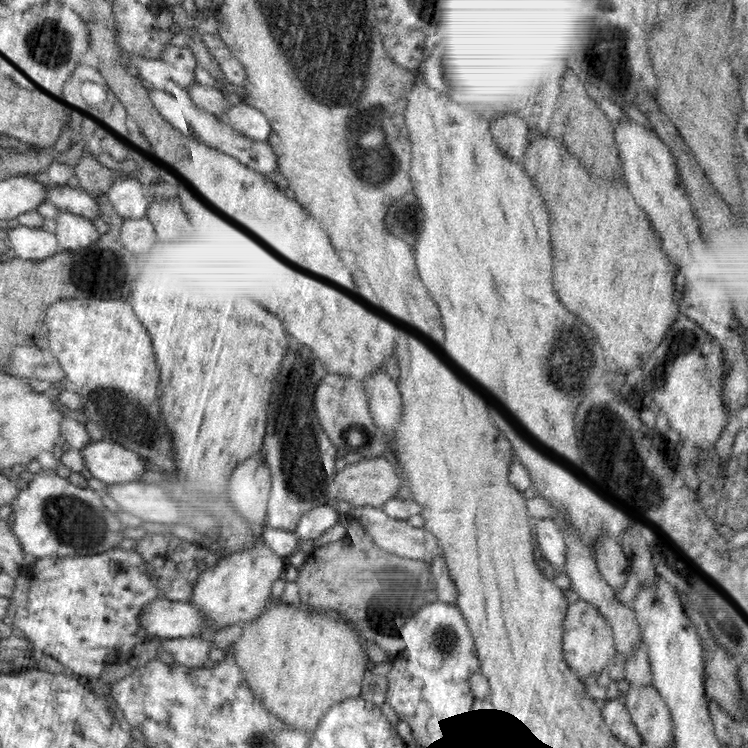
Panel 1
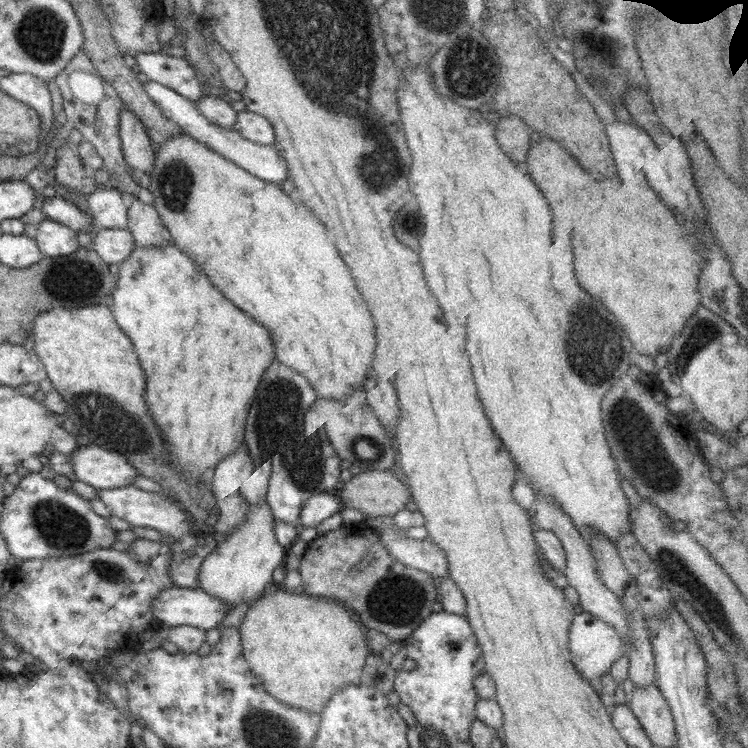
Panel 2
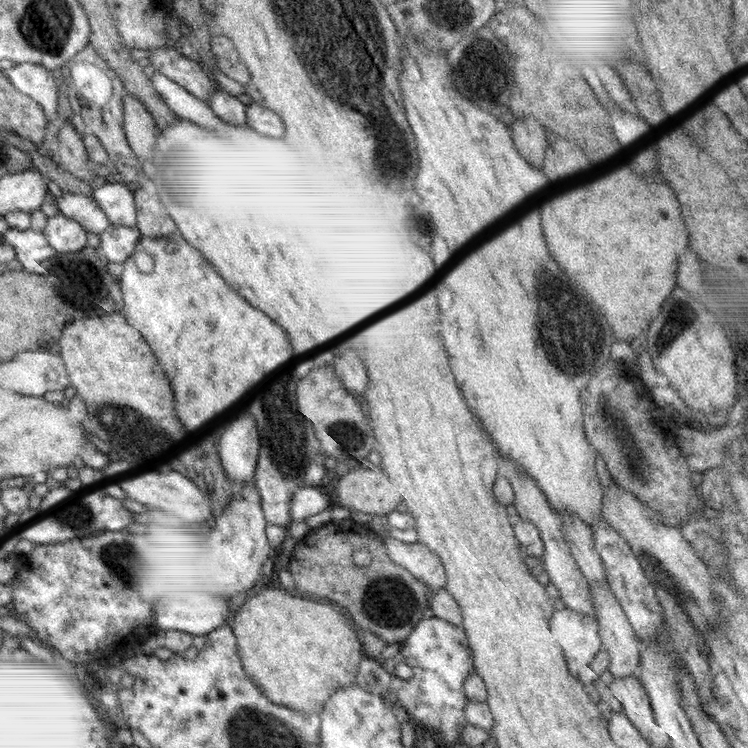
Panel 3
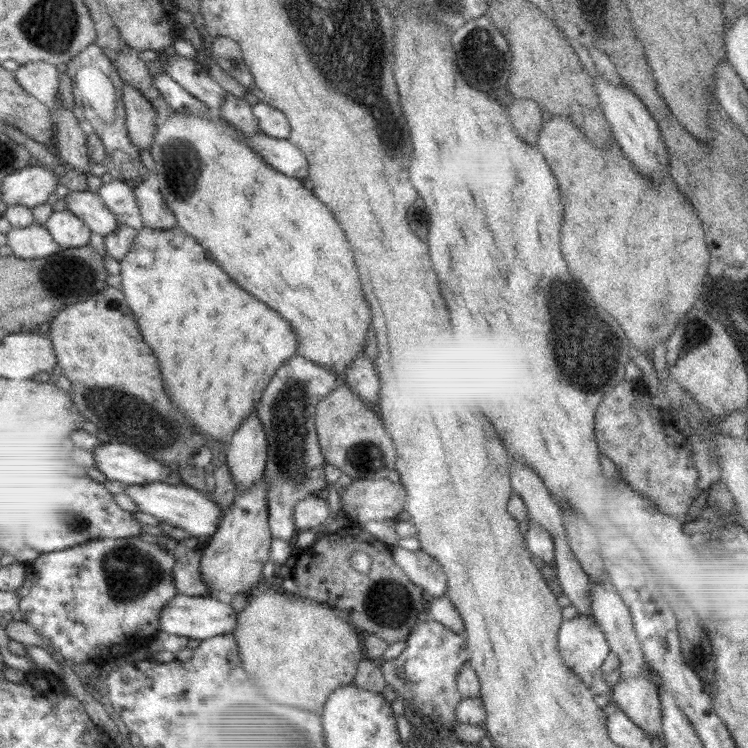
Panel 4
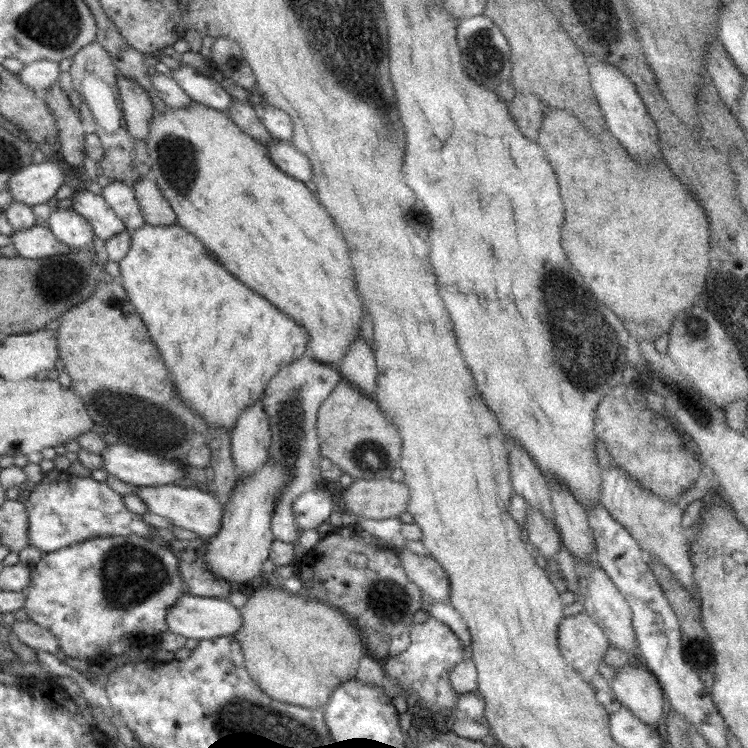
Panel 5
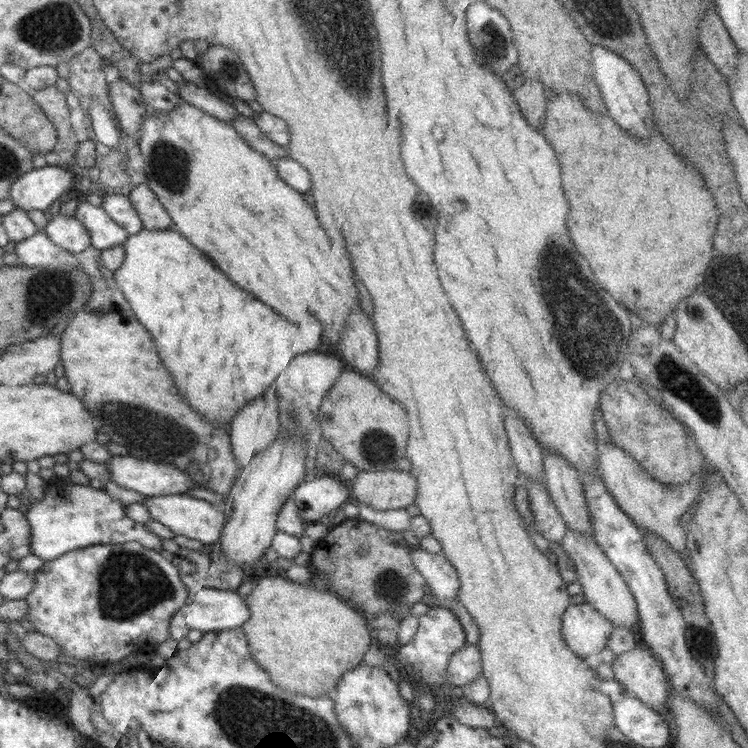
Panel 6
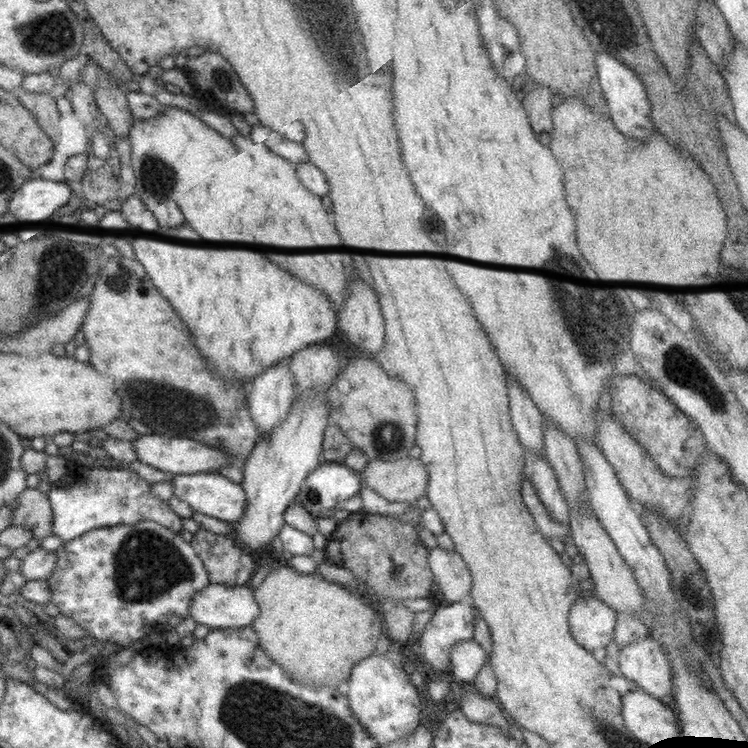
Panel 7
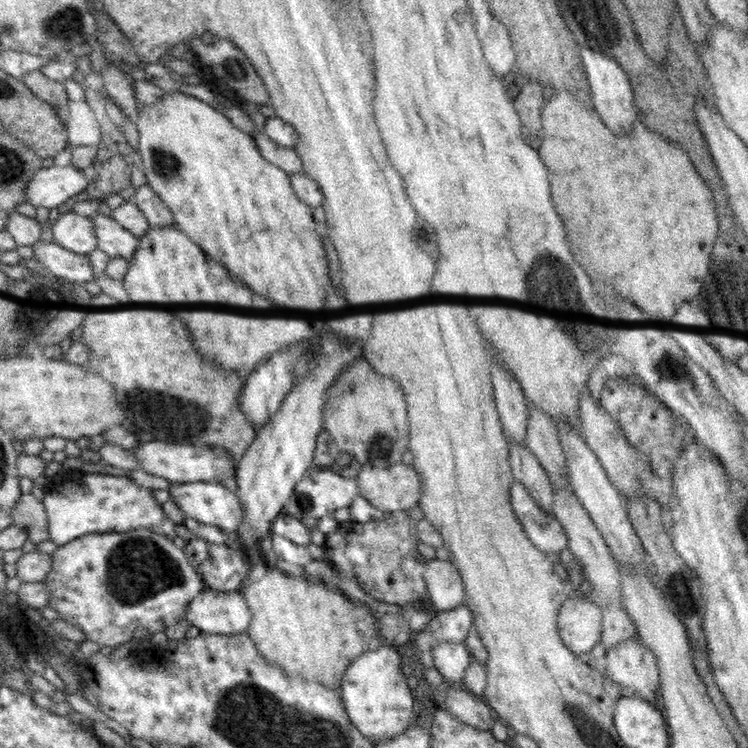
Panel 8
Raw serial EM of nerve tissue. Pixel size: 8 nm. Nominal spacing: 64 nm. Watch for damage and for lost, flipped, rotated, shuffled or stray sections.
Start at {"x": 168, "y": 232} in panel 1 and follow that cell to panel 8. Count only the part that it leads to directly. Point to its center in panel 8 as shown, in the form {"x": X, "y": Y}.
{"x": 158, "y": 215}

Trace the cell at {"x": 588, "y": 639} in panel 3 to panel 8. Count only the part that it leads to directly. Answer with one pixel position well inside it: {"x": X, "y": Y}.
{"x": 580, "y": 621}

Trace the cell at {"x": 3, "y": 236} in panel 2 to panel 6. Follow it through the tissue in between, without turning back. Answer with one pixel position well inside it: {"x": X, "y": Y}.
{"x": 38, "y": 251}

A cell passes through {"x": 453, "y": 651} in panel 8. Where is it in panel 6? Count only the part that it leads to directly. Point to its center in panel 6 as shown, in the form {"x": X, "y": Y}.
{"x": 465, "y": 665}

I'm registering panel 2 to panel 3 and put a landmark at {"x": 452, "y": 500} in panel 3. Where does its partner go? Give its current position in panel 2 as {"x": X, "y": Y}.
{"x": 474, "y": 508}

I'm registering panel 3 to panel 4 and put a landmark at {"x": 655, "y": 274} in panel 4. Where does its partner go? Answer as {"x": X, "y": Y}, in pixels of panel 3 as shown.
{"x": 636, "y": 249}

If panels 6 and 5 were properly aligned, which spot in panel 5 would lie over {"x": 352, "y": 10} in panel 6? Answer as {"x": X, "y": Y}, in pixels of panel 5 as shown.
{"x": 356, "y": 2}

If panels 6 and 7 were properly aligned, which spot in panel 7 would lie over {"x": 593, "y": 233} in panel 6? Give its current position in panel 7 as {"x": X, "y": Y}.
{"x": 599, "y": 249}

